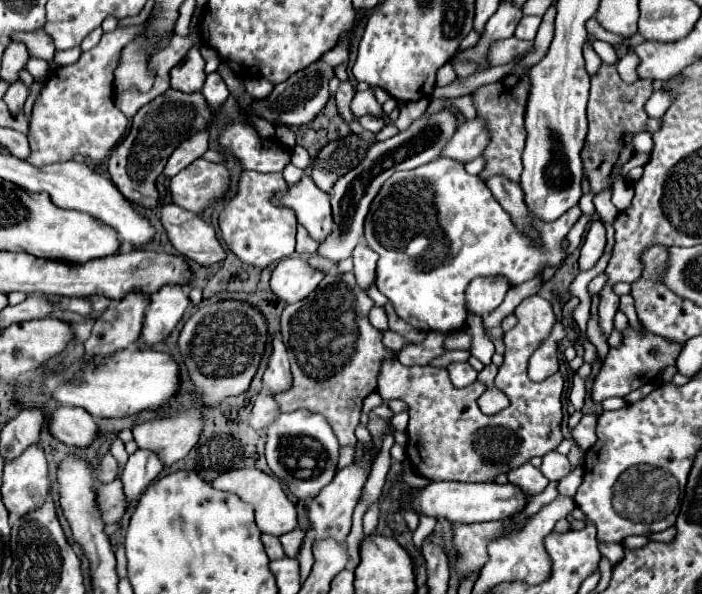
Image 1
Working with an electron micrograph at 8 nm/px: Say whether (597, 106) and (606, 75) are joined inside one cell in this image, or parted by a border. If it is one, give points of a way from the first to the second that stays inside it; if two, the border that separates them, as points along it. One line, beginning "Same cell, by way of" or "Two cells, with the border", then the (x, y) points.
Same cell, by way of (606, 93)

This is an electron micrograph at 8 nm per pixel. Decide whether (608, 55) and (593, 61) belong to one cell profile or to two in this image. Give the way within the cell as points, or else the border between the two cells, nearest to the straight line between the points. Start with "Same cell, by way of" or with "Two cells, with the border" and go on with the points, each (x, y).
Two cells, with the border (591, 43), (593, 50), (595, 51), (595, 53), (599, 55), (603, 63)

